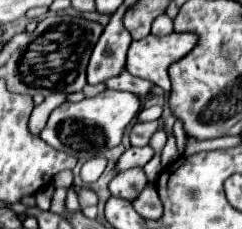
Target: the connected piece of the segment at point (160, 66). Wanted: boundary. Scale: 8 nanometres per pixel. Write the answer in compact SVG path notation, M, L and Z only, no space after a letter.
M169 33L165 37L147 35L141 41L131 41L125 69L131 75L137 75L141 79L153 81L157 87L161 87L165 93L171 91L167 67L187 55L193 45L197 43L197 37L193 33Z

